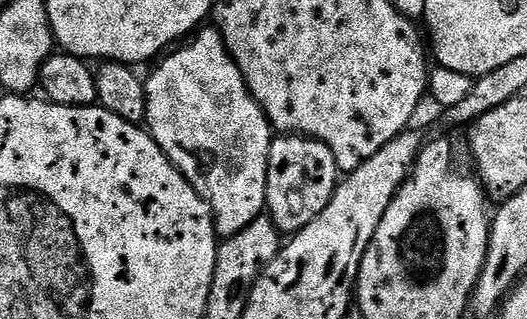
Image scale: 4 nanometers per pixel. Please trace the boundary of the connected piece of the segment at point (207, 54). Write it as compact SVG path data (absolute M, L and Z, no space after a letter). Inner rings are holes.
M214 26L200 27L190 38L184 39L178 46L172 47L155 66L156 68L148 76L147 74L145 76L147 89L146 131L151 133L151 137L155 139L157 146L161 146L161 150L167 155L168 160L175 163L176 173L191 185L192 192L196 192L199 199L207 203L209 215L215 219L216 233L220 237L226 238L245 230L245 226L249 226L249 222L253 222L259 216L264 215L267 207L267 167L269 166L269 150L273 139L273 129L270 122L267 121L267 115L261 110L261 106L253 98L251 91L247 89L247 83L237 66L237 62L233 62L218 28Z

